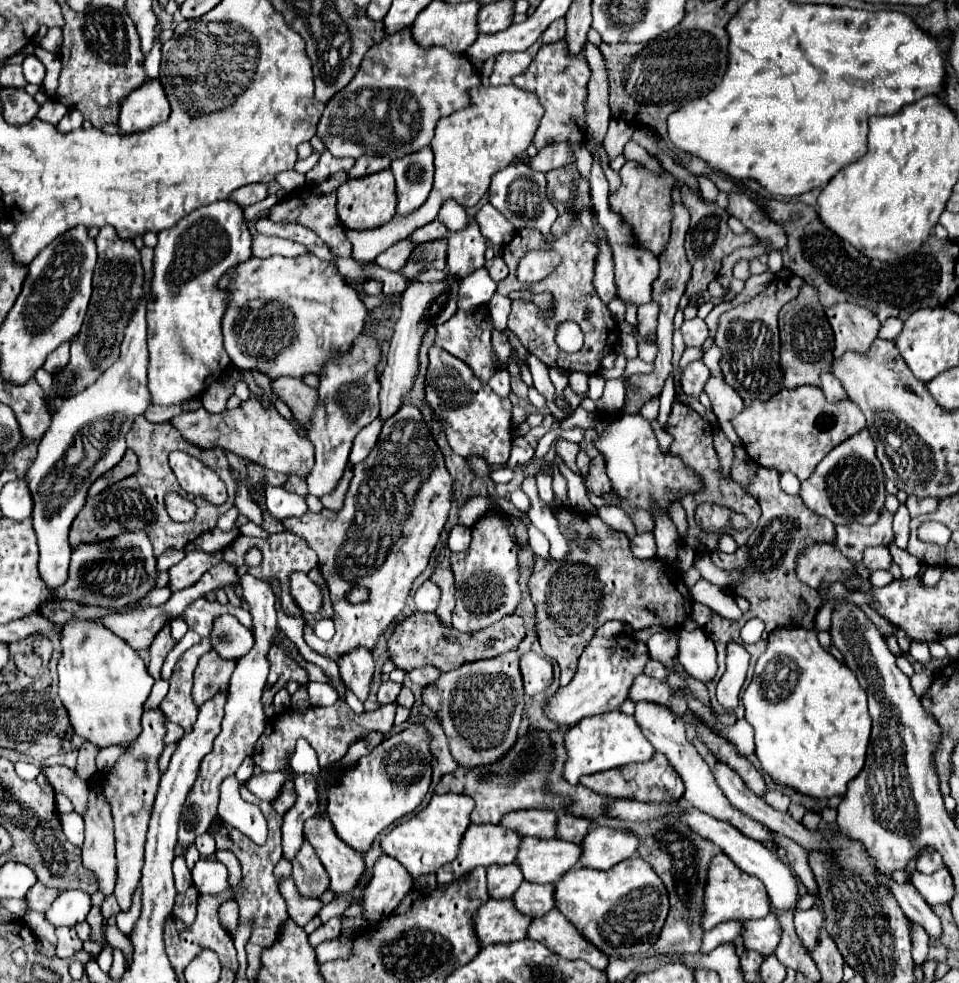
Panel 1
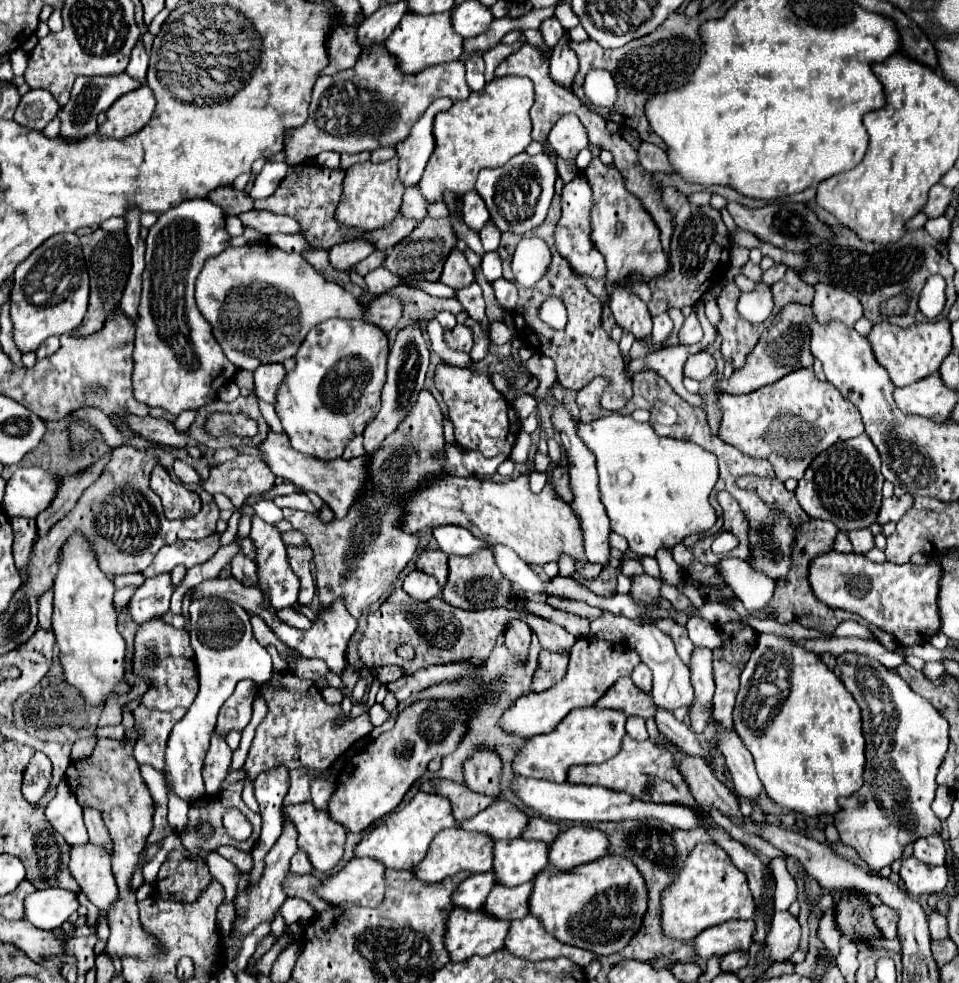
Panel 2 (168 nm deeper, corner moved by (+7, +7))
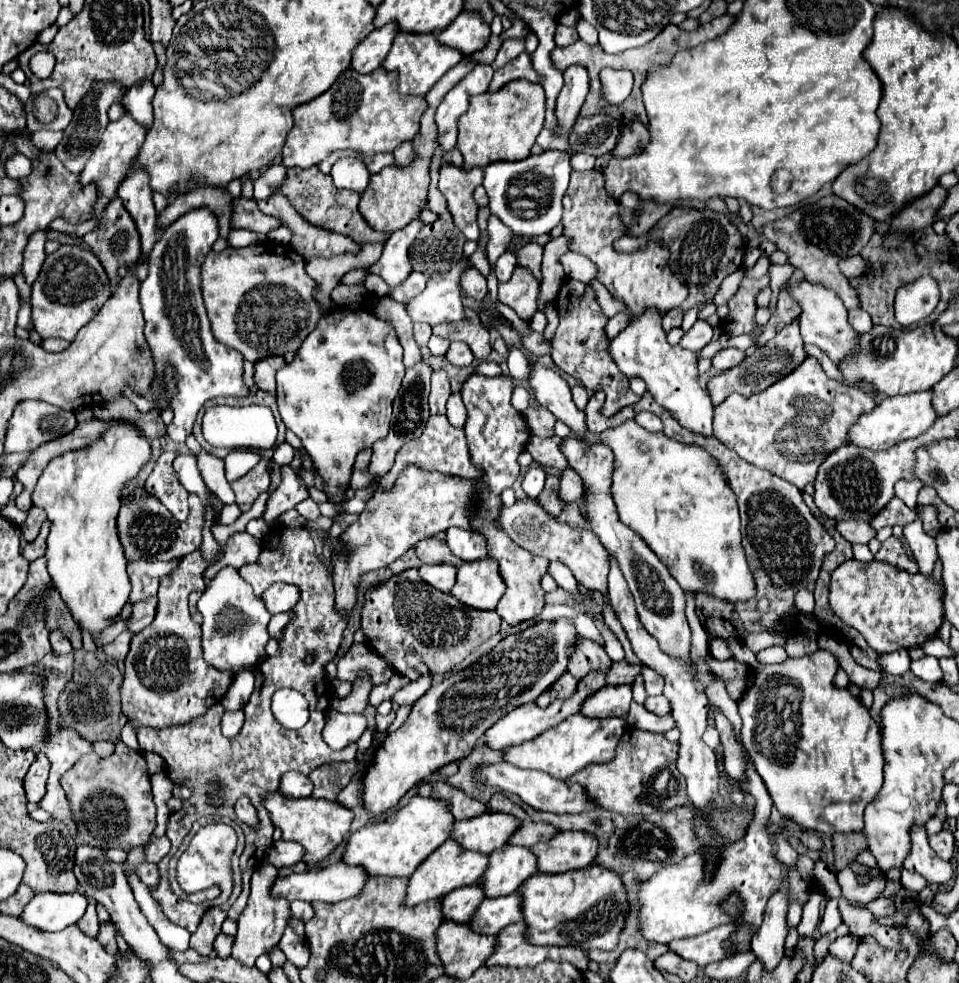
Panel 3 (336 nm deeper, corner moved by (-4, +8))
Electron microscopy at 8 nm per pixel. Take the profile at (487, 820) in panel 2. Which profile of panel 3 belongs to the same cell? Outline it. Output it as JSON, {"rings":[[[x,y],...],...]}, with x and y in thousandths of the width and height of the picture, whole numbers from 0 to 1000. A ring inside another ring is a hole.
{"rings":[[[506,825],[493,833],[474,835],[474,843],[470,854],[481,858],[491,866],[512,868],[529,858],[533,849],[539,845],[541,833],[529,827],[514,827]]]}

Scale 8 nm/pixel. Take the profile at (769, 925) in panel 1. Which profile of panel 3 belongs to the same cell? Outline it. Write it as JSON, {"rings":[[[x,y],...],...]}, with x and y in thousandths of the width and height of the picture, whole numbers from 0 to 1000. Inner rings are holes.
{"rings":[[[760,939],[760,941],[752,941],[752,943],[746,943],[737,949],[731,949],[731,951],[725,951],[725,953],[716,953],[716,955],[708,955],[708,957],[700,957],[698,959],[698,965],[704,967],[706,972],[710,972],[712,976],[718,976],[718,978],[725,978],[729,984],[735,984],[739,980],[746,980],[746,978],[752,978],[760,972],[766,969],[766,965],[758,965],[756,963],[756,957],[769,947],[766,939]]]}

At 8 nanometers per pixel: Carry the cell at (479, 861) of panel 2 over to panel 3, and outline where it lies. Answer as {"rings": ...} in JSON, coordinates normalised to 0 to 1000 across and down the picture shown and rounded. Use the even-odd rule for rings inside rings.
{"rings":[[[466,854],[458,862],[458,866],[452,866],[429,890],[422,921],[435,921],[435,919],[466,910],[477,902],[493,900],[499,896],[499,890],[504,890],[504,882],[508,882],[508,870],[499,870],[499,866],[487,866],[485,862],[479,862],[474,854]]]}

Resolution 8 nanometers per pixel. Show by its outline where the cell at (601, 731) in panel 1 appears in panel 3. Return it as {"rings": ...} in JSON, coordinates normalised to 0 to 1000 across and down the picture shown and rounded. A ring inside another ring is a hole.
{"rings":[[[602,725],[591,729],[581,740],[564,746],[562,750],[547,754],[543,758],[531,760],[527,766],[527,774],[543,780],[543,782],[562,782],[581,792],[593,792],[597,786],[606,784],[612,776],[633,776],[641,770],[643,756],[654,742],[652,731],[612,731]]]}

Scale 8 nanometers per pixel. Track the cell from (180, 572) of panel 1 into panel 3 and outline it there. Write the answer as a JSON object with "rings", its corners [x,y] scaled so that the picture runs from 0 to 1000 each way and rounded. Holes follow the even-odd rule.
{"rings":[[[164,607],[157,609],[149,609],[145,613],[139,615],[139,624],[137,624],[137,632],[132,636],[132,640],[141,646],[147,640],[151,640],[160,630],[162,630],[162,622],[164,622]]]}

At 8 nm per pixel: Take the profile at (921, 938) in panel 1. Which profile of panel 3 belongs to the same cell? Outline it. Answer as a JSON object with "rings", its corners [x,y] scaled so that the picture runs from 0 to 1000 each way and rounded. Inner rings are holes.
{"rings":[[[917,913],[912,917],[908,917],[904,921],[904,925],[912,931],[912,933],[931,933],[933,931],[933,921],[929,915],[923,915],[923,913]]]}

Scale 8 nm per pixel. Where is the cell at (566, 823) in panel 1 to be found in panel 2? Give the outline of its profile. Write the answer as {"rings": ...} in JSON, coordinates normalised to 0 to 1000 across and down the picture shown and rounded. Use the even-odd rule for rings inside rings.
{"rings":[[[555,830],[555,832],[551,834],[546,846],[542,848],[542,852],[574,859],[582,848],[584,848],[582,838],[578,838],[578,836],[574,836],[574,834],[567,834],[567,832],[563,832],[563,830]]]}

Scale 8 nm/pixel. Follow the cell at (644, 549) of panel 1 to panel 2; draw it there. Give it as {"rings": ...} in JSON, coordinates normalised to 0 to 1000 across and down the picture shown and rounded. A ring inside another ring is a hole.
{"rings":[[[636,421],[615,431],[605,431],[605,444],[621,460],[628,513],[634,521],[636,535],[651,545],[657,560],[665,566],[684,566],[684,560],[701,560],[719,543],[736,543],[747,533],[747,521],[738,507],[749,488],[749,470],[742,460],[719,448],[703,448],[686,444],[676,429],[663,429],[659,423]]]}

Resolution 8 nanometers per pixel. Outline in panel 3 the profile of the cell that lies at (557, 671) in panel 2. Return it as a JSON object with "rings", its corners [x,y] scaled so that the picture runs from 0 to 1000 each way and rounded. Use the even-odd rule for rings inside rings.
{"rings":[[[589,683],[589,685],[583,689],[583,693],[579,693],[566,707],[562,707],[560,717],[562,717],[562,719],[568,719],[568,717],[572,717],[577,711],[581,711],[581,709],[583,709],[583,711],[593,709],[593,707],[597,707],[600,699],[602,699],[602,691],[600,691],[593,683]]]}

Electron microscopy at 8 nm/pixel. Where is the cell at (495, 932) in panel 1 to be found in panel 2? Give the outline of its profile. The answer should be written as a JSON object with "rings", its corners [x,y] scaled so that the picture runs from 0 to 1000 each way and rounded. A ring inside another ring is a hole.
{"rings":[[[473,924],[465,936],[463,962],[469,979],[484,979],[492,973],[509,973],[523,964],[528,948],[530,940],[505,936],[501,926],[484,928],[484,924]]]}

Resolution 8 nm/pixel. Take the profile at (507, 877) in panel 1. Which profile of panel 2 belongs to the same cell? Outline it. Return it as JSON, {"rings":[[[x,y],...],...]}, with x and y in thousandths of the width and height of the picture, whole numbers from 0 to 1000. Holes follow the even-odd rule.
{"rings":[[[505,887],[501,891],[488,891],[484,899],[480,899],[471,909],[471,920],[484,926],[501,926],[501,920],[505,920],[505,911],[509,911],[515,899],[517,897],[513,895],[513,887]]]}

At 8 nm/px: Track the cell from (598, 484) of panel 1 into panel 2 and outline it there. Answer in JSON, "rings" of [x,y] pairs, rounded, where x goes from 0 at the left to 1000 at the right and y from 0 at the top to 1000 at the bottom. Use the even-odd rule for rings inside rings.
{"rings":[[[582,474],[576,478],[576,486],[574,486],[574,492],[580,501],[580,505],[594,513],[596,511],[596,498],[592,498],[592,476],[590,474]]]}

